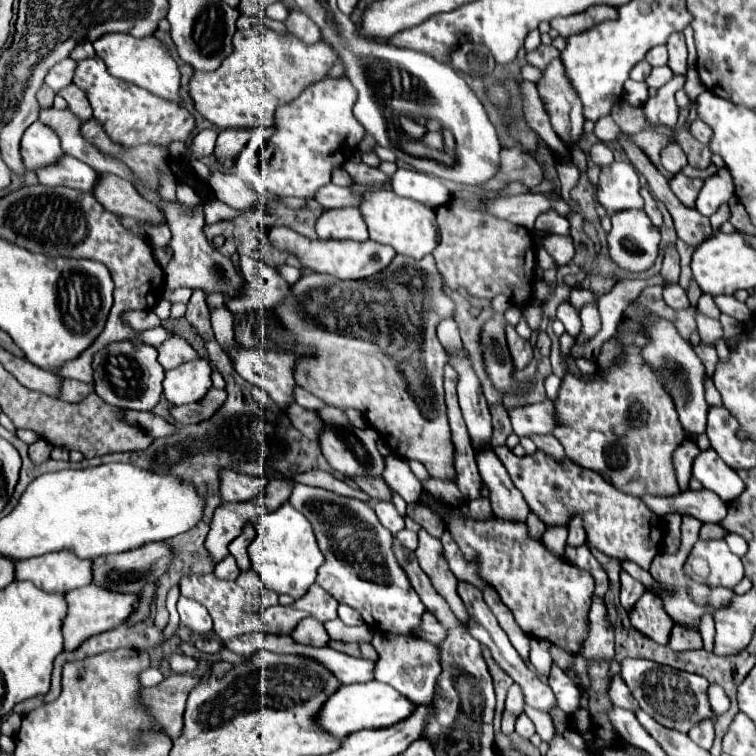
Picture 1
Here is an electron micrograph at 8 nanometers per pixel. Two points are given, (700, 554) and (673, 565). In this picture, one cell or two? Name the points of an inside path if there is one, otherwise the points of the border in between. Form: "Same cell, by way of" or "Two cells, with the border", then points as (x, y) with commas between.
Two cells, with the border (700, 538), (692, 546), (691, 552), (687, 557), (684, 570), (694, 580), (697, 580), (697, 583), (704, 583), (709, 587), (732, 588)

